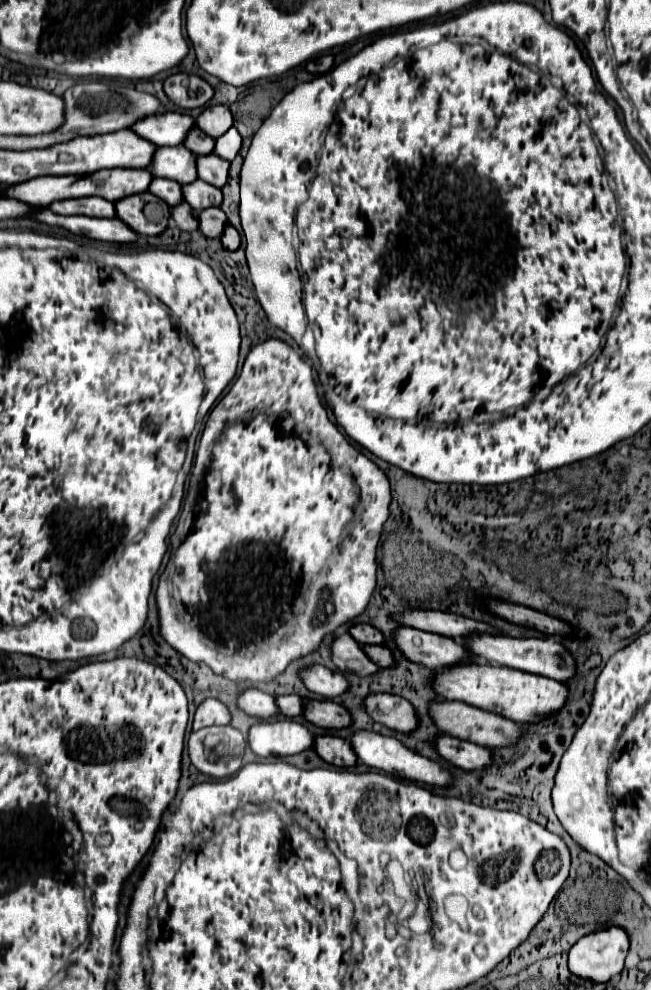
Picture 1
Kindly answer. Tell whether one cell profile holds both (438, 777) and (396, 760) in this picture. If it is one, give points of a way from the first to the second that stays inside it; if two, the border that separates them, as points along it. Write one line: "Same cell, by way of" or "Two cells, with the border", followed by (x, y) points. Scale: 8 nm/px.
Same cell, by way of (418, 763)

